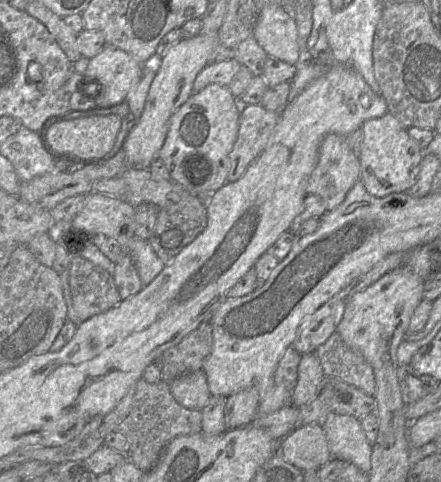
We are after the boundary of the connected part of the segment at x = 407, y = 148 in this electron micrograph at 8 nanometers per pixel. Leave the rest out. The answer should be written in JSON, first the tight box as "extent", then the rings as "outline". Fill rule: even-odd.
{"extent":[359,113,424,198],"outline":[[[390,113],[365,121],[359,154],[360,181],[368,194],[381,198],[392,193],[407,192],[414,184],[424,151],[408,135],[407,128]]]}

